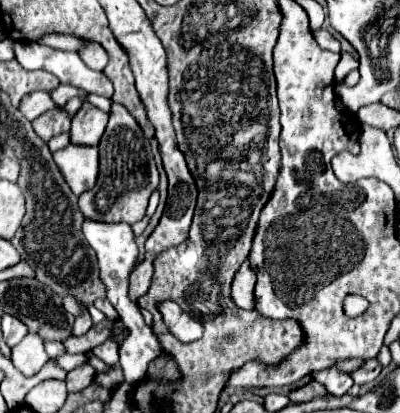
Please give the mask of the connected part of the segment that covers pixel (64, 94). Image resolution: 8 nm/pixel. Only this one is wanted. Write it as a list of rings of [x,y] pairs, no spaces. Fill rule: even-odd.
[[[60,84],[54,92],[50,92],[50,96],[52,96],[52,100],[58,104],[58,106],[64,106],[70,98],[74,98],[74,96],[80,96],[82,100],[86,100],[88,98],[88,92],[86,90],[80,90],[80,88],[74,88],[74,86],[64,86],[64,84]]]

